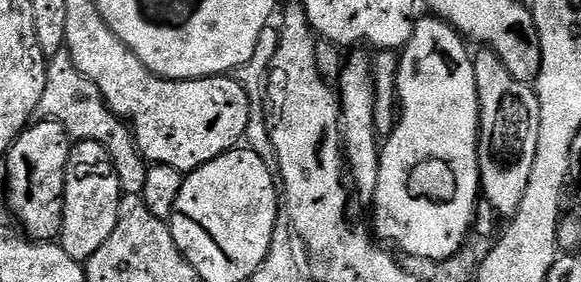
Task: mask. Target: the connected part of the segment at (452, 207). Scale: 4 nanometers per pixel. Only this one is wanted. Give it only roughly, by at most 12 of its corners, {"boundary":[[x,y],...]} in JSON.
{"boundary":[[419,17],[398,62],[374,226],[437,264],[482,181],[478,89],[454,27]]}

